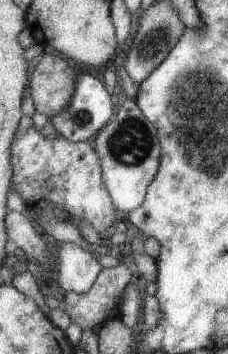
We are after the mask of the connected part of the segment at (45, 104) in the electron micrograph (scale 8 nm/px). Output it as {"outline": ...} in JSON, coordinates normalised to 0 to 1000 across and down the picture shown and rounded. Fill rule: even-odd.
{"outline":[[[189,155],[127,220],[127,271],[154,316],[193,325],[206,339],[259,322],[320,277],[338,215],[346,209],[329,209],[276,164]]]}

